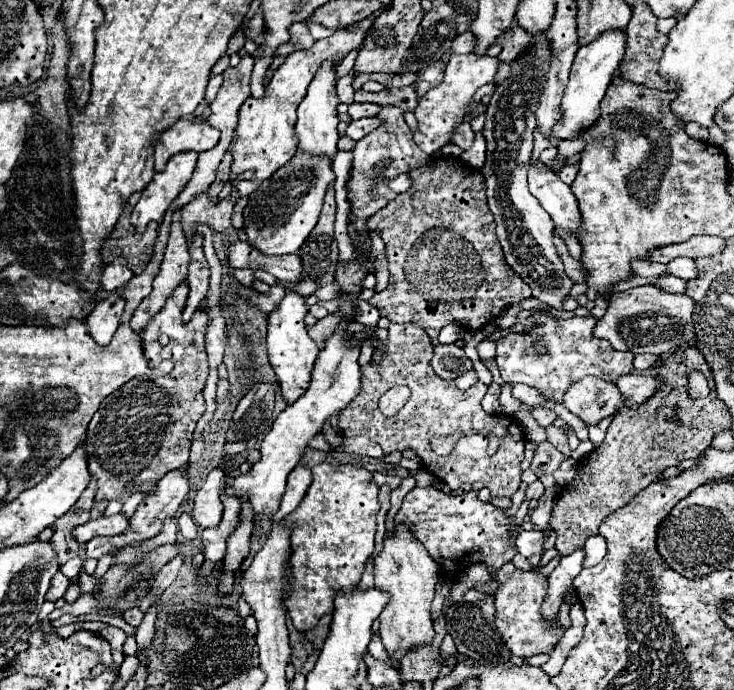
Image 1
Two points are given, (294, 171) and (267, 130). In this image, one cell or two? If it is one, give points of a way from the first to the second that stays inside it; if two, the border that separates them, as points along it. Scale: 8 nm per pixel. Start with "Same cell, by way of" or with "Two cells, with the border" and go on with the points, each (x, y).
Two cells, with the border (249, 196), (278, 169), (285, 167), (286, 163), (289, 163), (295, 157), (295, 154), (298, 153)

